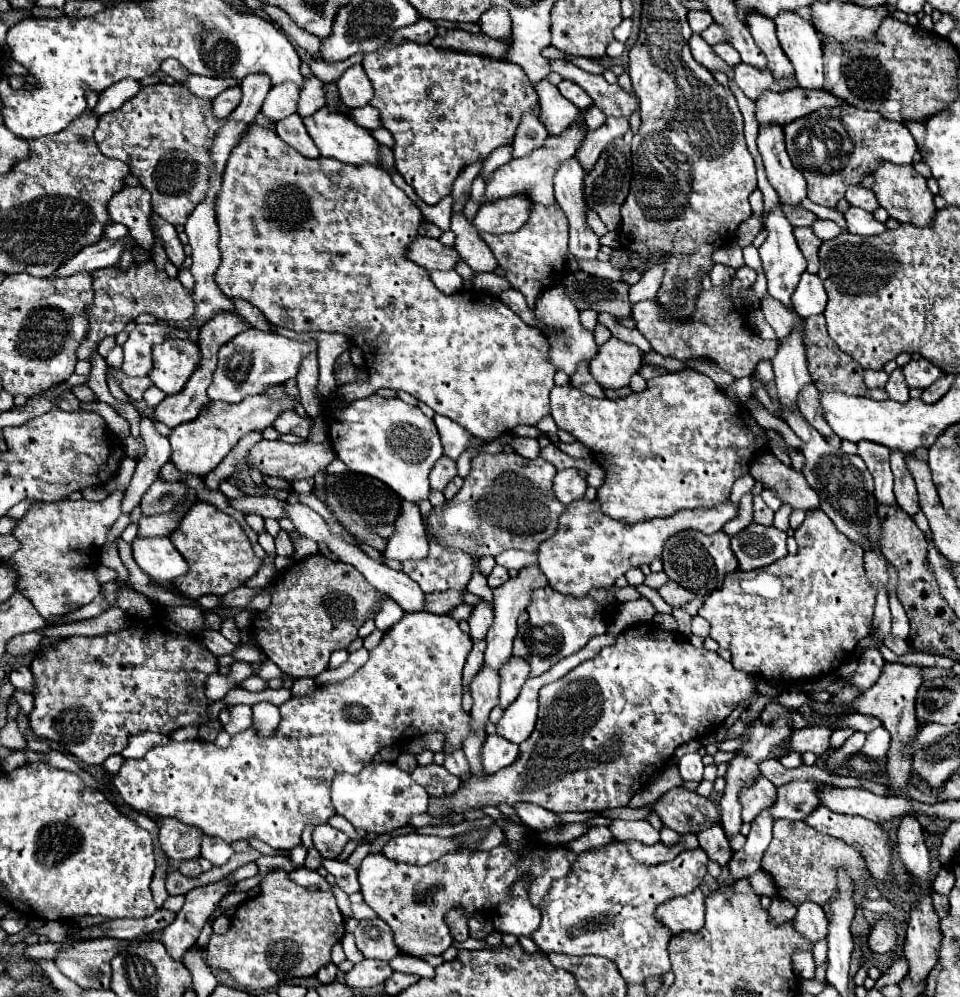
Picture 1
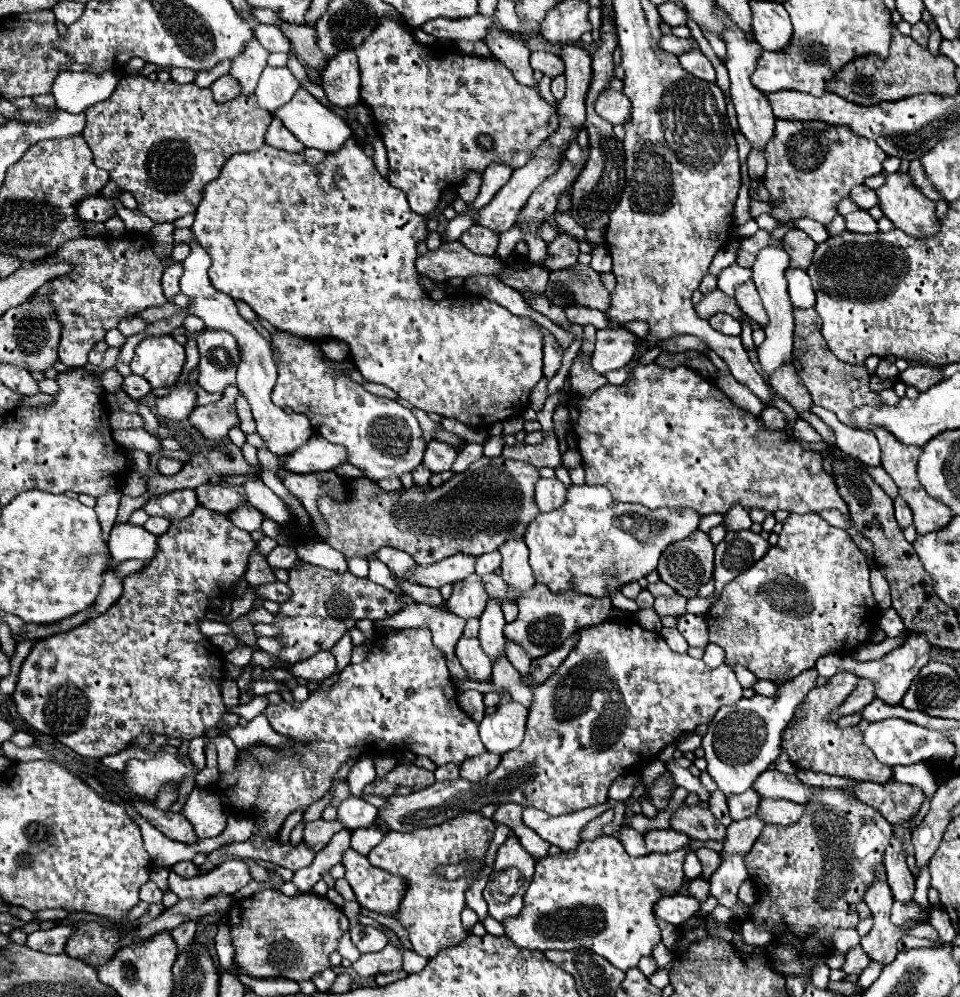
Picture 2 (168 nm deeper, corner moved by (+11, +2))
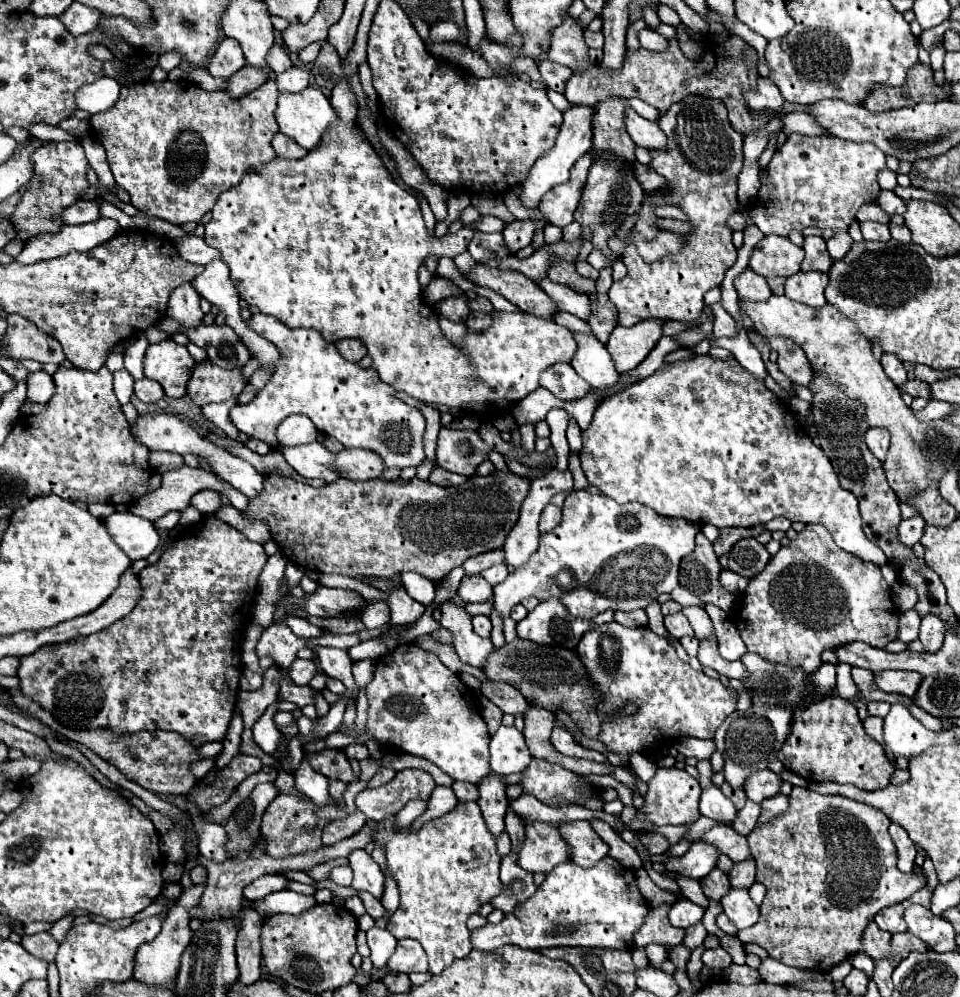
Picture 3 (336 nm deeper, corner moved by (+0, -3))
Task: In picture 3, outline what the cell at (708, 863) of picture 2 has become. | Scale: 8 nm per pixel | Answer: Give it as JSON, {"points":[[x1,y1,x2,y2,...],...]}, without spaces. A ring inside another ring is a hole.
{"points":[[712,869,702,881,702,891,708,899,716,899,720,901,722,895,726,893,726,889,730,889,730,881,728,881,728,873,724,873,722,869]]}

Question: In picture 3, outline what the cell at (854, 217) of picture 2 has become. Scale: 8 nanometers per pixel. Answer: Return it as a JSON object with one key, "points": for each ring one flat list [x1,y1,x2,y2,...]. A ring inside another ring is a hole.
{"points":[[864,221,864,223,860,223,860,229,862,229,862,235,866,241,888,241,890,239,888,225,884,225,884,223]]}

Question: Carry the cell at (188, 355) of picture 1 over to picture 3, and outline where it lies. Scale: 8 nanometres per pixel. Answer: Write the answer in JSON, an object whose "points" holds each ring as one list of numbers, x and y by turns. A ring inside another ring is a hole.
{"points":[[172,339,150,345,144,355,144,375,158,381,168,397,186,395,186,385,192,377,195,365,188,349,174,343]]}

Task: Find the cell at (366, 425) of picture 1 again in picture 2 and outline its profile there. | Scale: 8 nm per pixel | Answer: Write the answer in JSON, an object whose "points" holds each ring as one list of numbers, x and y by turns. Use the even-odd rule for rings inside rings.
{"points":[[273,332,271,344,277,352,277,368,279,368,277,384,271,394,271,400,275,406,291,408,293,412,301,412,303,416,307,416,317,434,321,434,325,440,333,444,343,444,349,450,349,462,361,468,365,476,375,482,381,478,387,478,389,474,401,476,405,472,413,472,417,464,421,464,427,444,423,440,423,432,419,428,417,418,407,406,403,406,401,402,389,400,389,398,373,396,361,384,347,378,341,370,331,368,321,358,321,350,317,348,315,342,309,342,299,336,291,336,289,332]]}

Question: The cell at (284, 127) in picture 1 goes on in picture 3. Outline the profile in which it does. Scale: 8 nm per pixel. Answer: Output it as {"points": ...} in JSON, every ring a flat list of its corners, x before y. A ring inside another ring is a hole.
{"points":[[276,133,274,139,272,139,272,147,276,151,276,155,284,157,284,159,302,159,308,151,304,147,300,147,294,139,282,135,282,133]]}

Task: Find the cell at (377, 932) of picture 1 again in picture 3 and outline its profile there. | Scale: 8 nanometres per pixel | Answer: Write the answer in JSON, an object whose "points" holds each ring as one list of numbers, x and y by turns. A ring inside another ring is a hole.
{"points":[[372,927,368,931,368,947,370,947,370,959,372,959,374,967,380,969,392,957,392,953,396,949,396,939,386,929]]}

